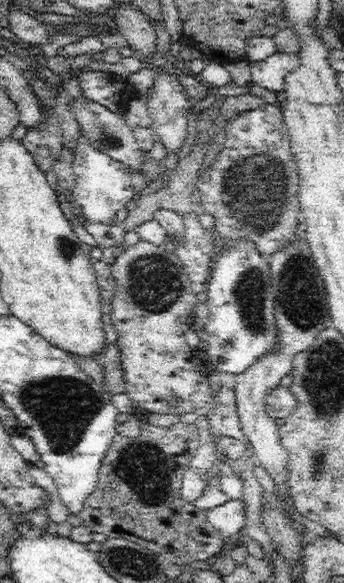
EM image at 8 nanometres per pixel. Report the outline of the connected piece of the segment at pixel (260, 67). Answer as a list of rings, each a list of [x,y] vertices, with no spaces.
[[[274,52],[262,61],[249,62],[250,81],[253,85],[265,87],[283,94],[285,77],[300,65],[299,53]]]

